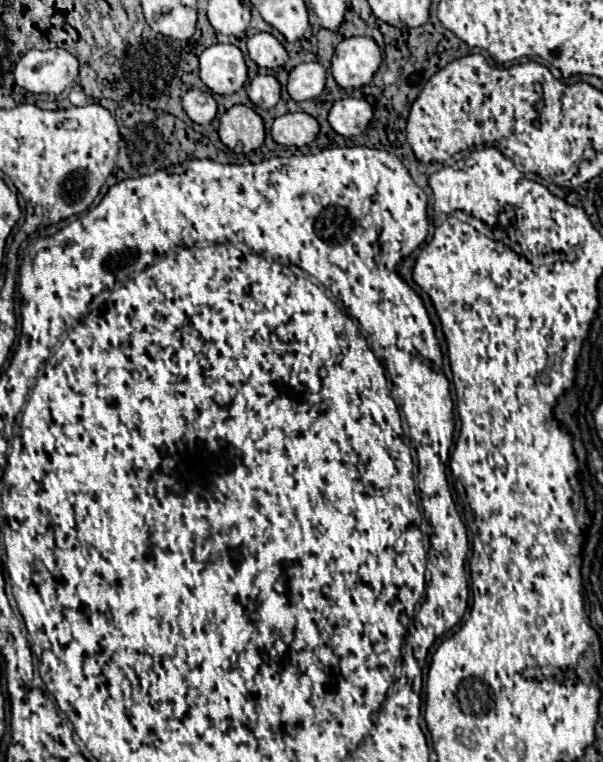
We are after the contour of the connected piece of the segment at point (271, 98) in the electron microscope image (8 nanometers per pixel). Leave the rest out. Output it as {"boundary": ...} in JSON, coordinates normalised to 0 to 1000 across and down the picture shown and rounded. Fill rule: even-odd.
{"boundary":[[[425,98],[411,114],[415,133],[431,143],[451,143],[464,130],[464,109],[451,98]]]}

